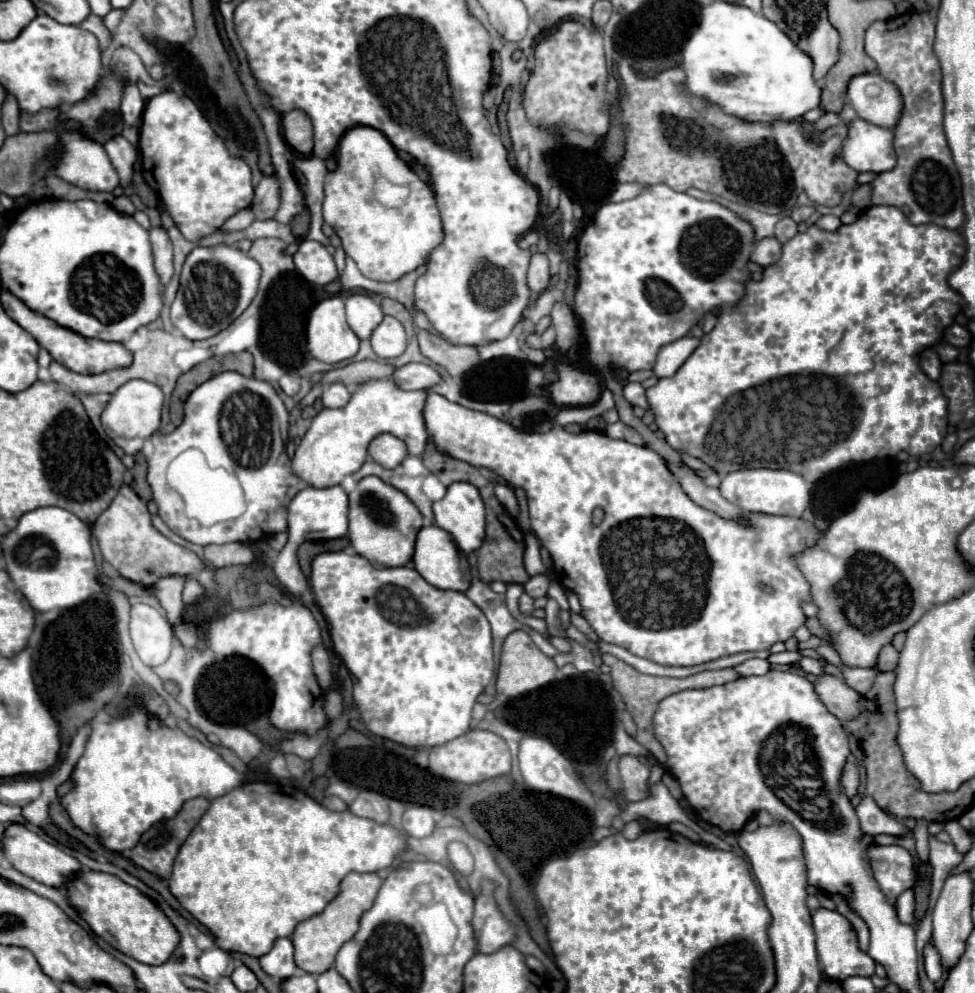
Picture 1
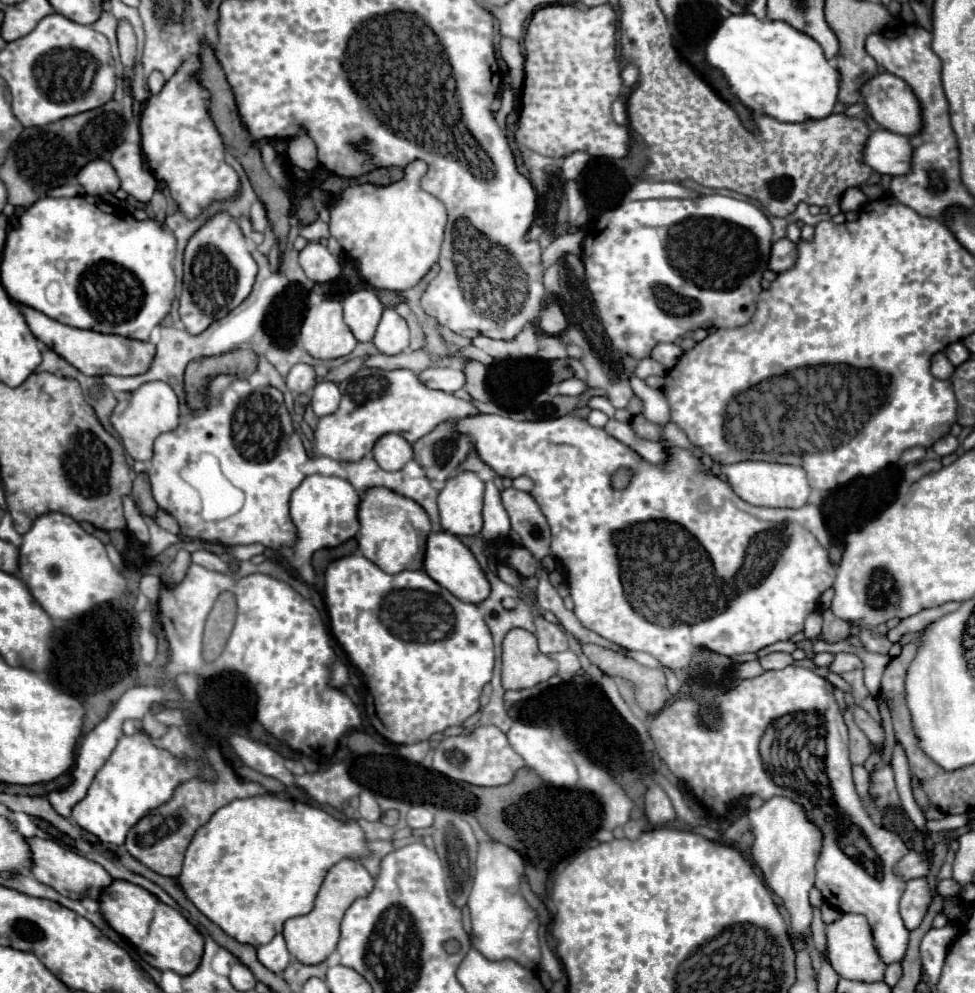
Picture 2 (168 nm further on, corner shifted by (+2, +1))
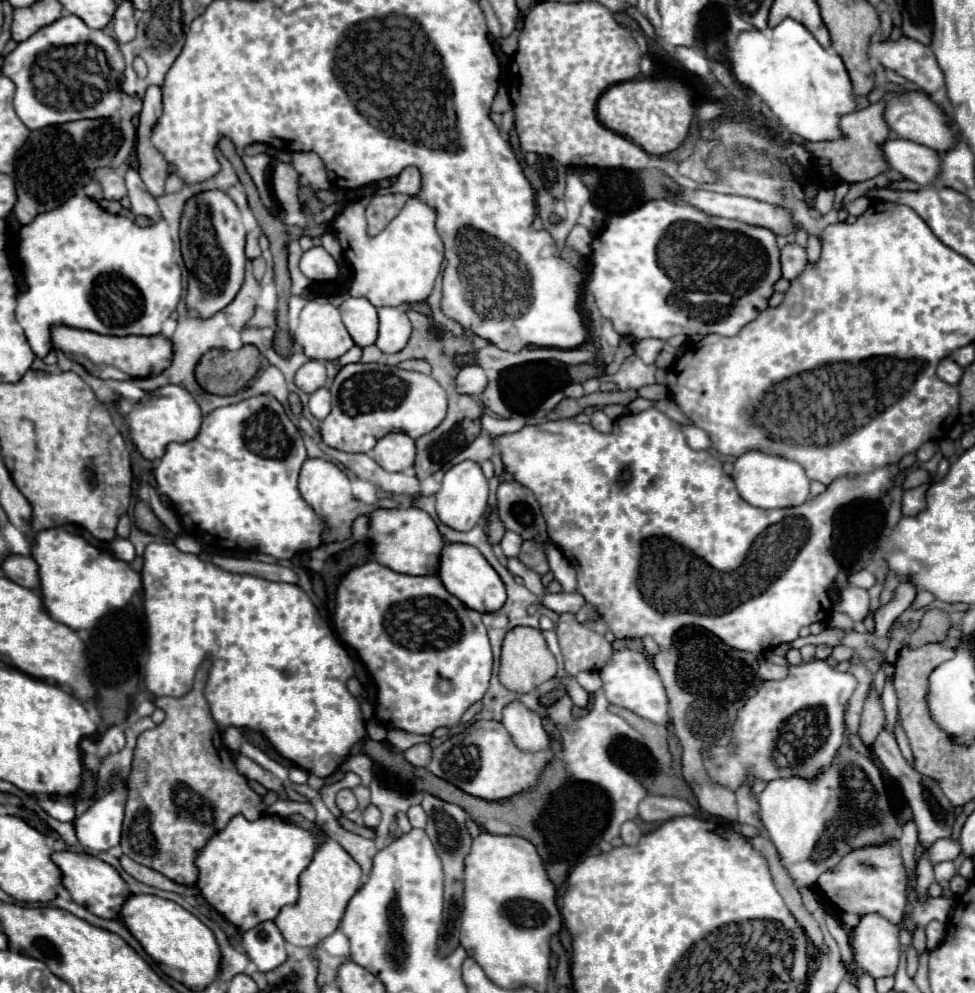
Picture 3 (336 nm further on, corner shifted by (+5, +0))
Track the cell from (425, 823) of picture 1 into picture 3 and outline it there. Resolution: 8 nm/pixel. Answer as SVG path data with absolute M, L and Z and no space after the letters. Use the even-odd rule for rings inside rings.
M413 806L413 808L409 808L407 816L409 816L409 822L413 824L413 828L423 828L425 822L427 822L427 816L423 814L423 808L421 808L421 806Z

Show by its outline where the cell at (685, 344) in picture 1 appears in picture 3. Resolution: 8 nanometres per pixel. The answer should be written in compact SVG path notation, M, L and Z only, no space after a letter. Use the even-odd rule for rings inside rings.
M649 338L649 340L639 340L635 344L635 354L645 362L645 364L653 364L657 360L657 356L663 350L663 342Z

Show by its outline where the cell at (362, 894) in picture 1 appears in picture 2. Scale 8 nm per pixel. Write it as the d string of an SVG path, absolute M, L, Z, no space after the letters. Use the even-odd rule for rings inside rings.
M342 859L336 865L332 865L316 893L314 909L308 915L292 917L284 923L282 935L286 939L290 955L306 965L316 965L316 963L326 961L338 945L340 923L342 923L346 909L358 897L366 897L366 893L370 893L372 887L374 887L374 879L370 877L370 873L364 869L364 865L358 859Z

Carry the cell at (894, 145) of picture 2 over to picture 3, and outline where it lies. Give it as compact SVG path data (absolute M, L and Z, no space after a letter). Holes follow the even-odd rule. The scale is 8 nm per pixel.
M889 138L881 146L881 152L891 170L897 170L903 178L919 186L927 186L939 176L939 154L927 146L903 138Z

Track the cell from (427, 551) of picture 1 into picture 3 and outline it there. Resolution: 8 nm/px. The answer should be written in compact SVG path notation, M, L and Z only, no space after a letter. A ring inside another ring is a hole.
M455 542L443 544L437 578L443 582L447 592L455 594L471 610L495 612L505 604L507 596L505 596L505 586L503 586L501 578L489 566L489 562L483 558L483 554L469 544L455 544Z

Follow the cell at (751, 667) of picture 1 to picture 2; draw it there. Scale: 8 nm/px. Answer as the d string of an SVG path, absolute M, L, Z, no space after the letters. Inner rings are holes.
M770 653L760 659L764 669L784 669L794 663L794 657L790 653Z

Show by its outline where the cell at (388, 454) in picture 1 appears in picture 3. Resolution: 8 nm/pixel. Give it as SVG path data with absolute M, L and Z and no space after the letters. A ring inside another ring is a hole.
M391 432L387 436L383 436L375 448L361 453L375 458L375 462L381 468L385 468L387 472L401 472L401 470L413 466L413 462L415 462L415 442L407 434Z

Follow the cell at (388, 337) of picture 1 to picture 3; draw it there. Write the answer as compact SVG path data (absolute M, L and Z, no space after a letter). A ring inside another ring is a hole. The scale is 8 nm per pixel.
M379 308L379 336L375 346L385 354L405 348L411 336L411 322L403 308Z

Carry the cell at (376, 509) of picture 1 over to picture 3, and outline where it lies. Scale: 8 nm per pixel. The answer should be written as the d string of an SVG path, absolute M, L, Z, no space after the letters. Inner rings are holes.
M415 506L397 508L377 508L369 516L369 542L371 556L393 572L411 576L435 576L439 568L439 552L443 546L443 536L437 530L433 518Z

